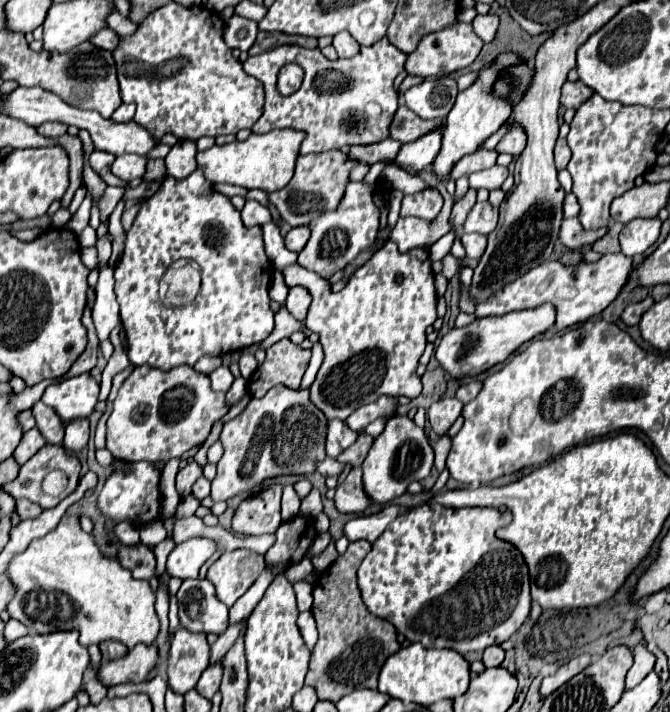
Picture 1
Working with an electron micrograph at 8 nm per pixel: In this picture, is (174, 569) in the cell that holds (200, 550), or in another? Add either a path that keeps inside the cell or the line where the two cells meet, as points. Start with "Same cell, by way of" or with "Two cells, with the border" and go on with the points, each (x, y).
Same cell, by way of (188, 563)

